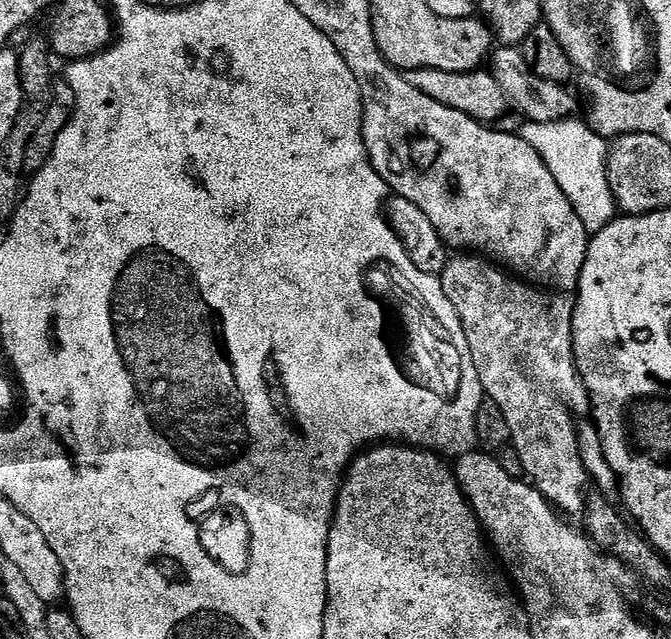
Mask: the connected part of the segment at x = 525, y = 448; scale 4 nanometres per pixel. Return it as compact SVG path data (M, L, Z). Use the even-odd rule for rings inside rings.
M476 254L453 255L439 278L456 306L460 321L464 323L466 342L470 342L470 354L480 375L485 397L498 402L510 425L510 444L513 449L516 447L520 455L520 464L525 472L523 475L553 508L561 513L583 513L590 481L580 453L576 433L578 416L575 412L587 413L590 401L584 379L576 369L572 345L572 319L576 313L573 297L563 292L537 288Z

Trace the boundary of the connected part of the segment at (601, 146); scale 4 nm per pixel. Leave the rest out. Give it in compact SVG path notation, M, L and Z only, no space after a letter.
M569 118L558 122L521 123L519 136L546 162L550 174L554 174L554 182L562 186L562 194L570 202L570 206L582 218L582 226L586 226L589 234L601 232L611 220L617 219L616 194L608 181L609 141L598 135L583 119Z

